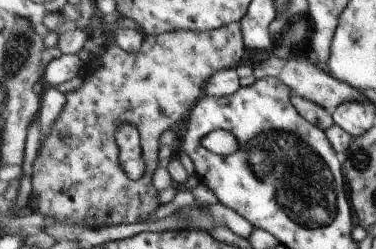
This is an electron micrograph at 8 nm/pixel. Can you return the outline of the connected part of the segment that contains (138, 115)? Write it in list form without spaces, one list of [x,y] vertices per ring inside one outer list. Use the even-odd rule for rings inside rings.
[[[241,23],[214,30],[176,30],[160,35],[145,35],[141,50],[127,52],[114,41],[100,56],[85,64],[87,74],[76,91],[66,94],[65,108],[44,139],[42,148],[32,166],[32,195],[37,199],[37,209],[44,216],[53,216],[57,222],[81,228],[99,229],[143,222],[161,206],[159,191],[155,189],[153,175],[159,169],[159,149],[163,133],[179,126],[189,116],[195,104],[204,96],[207,81],[218,71],[241,65],[247,52]],[[124,124],[133,124],[140,132],[142,155],[147,165],[146,175],[138,181],[131,180],[120,165],[120,148],[116,134]]]

